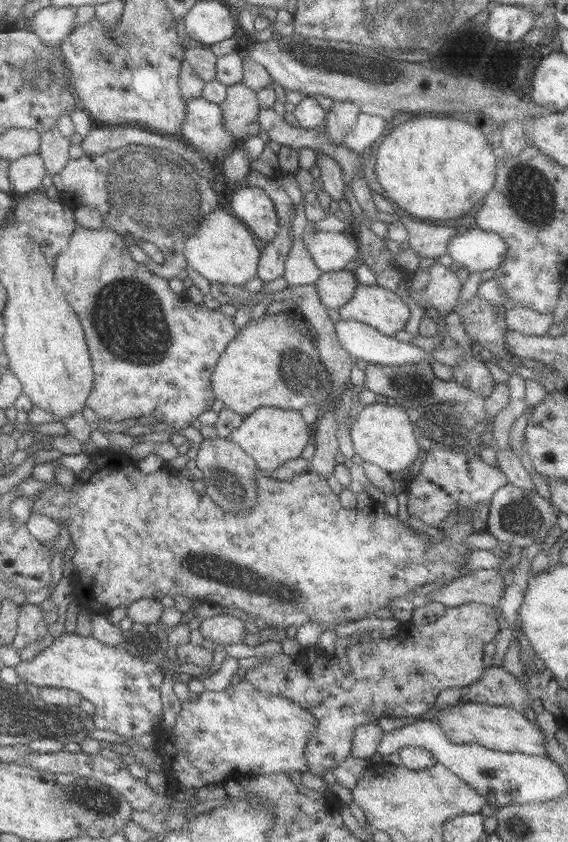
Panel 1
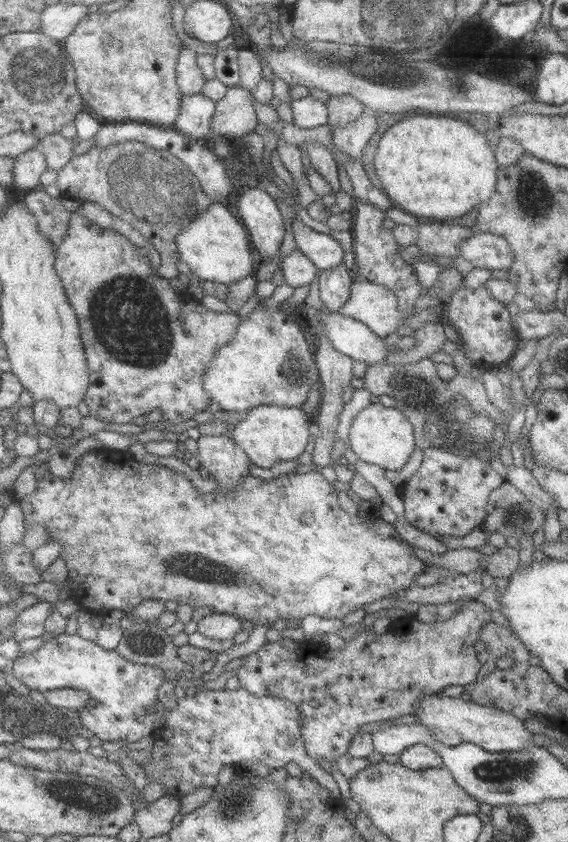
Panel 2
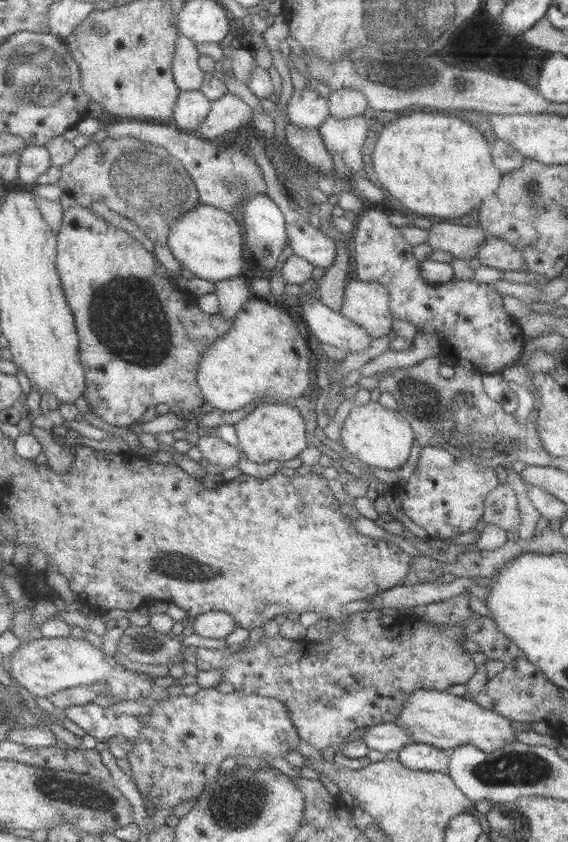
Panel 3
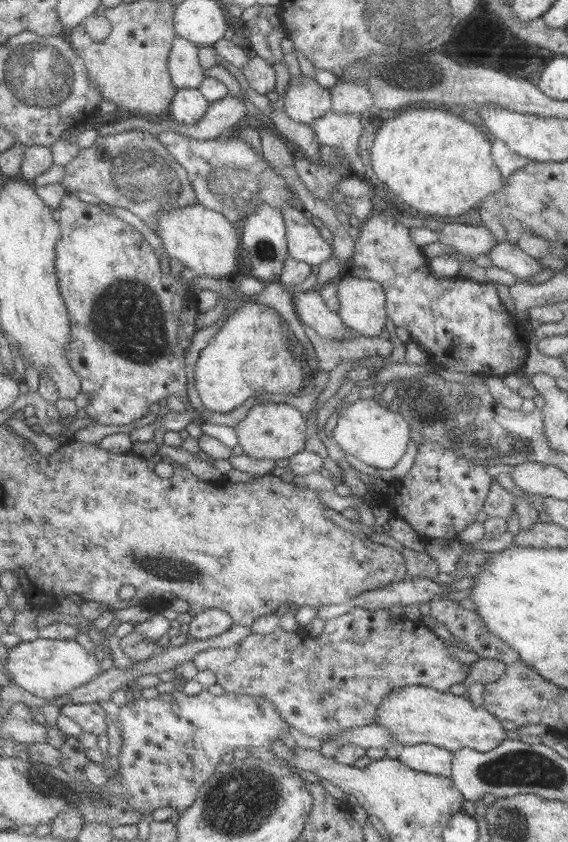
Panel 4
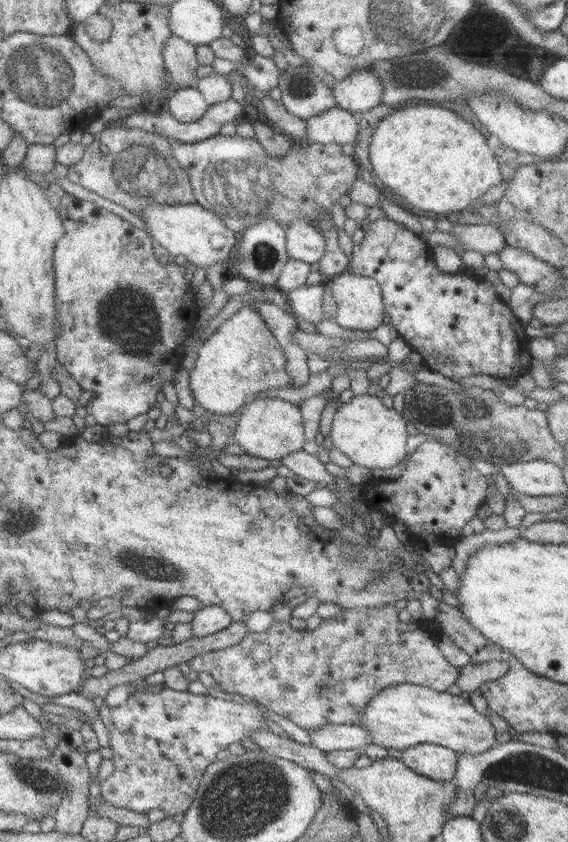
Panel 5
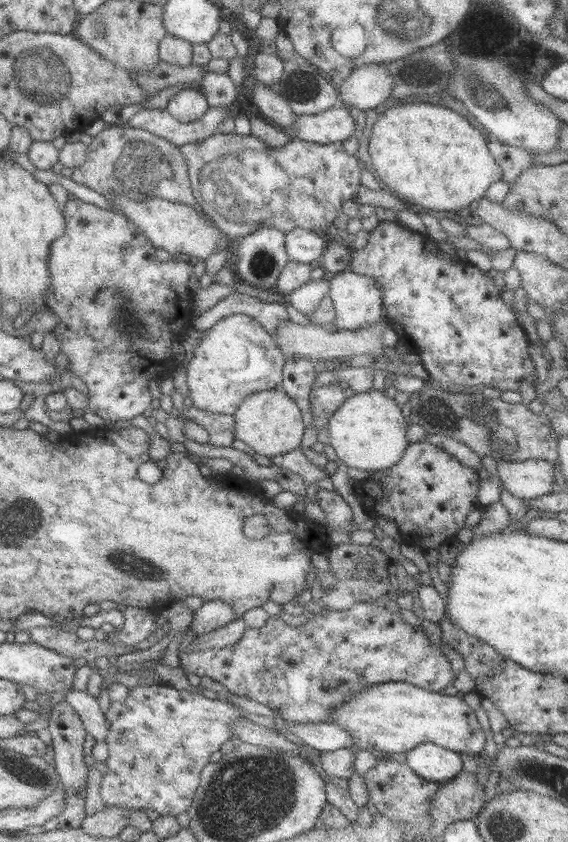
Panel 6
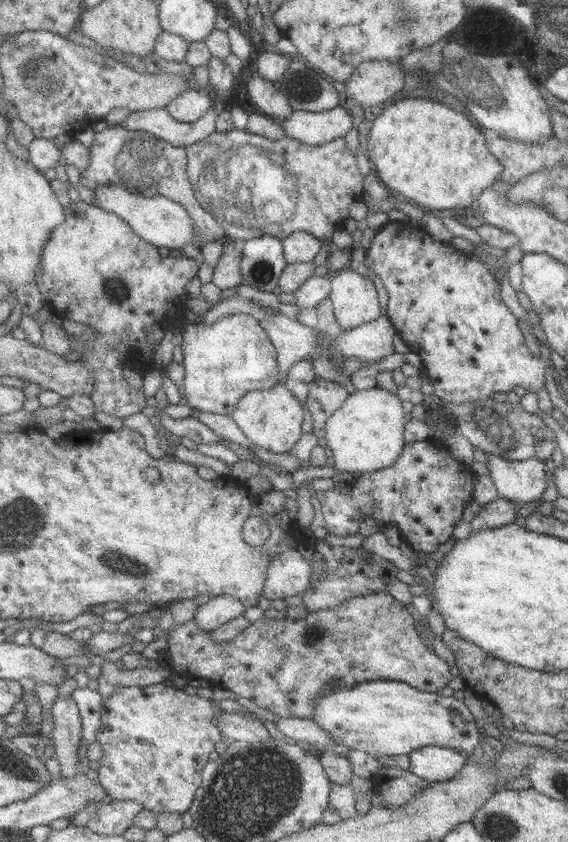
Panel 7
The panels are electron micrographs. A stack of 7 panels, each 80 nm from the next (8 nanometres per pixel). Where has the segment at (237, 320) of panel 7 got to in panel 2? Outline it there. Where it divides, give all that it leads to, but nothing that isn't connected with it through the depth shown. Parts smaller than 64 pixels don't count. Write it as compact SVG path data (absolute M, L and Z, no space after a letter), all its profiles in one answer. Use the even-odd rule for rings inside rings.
M260 304L239 321L232 338L215 350L201 382L212 402L219 404L220 413L229 411L242 414L259 405L301 406L313 384L319 384L321 388L310 333L293 322L284 309L263 307Z

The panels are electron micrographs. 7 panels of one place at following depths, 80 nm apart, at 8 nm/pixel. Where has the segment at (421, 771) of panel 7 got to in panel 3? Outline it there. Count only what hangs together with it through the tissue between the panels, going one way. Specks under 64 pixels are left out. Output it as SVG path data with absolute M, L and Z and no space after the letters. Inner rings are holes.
M407 743L398 752L397 761L405 768L429 773L447 773L447 752L428 744Z

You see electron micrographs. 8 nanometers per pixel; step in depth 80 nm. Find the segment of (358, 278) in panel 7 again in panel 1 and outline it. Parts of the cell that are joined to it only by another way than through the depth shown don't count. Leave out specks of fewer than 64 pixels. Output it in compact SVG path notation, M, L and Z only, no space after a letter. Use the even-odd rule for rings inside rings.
M357 282L353 297L338 308L338 314L343 320L353 319L392 336L403 329L409 308L396 293Z

